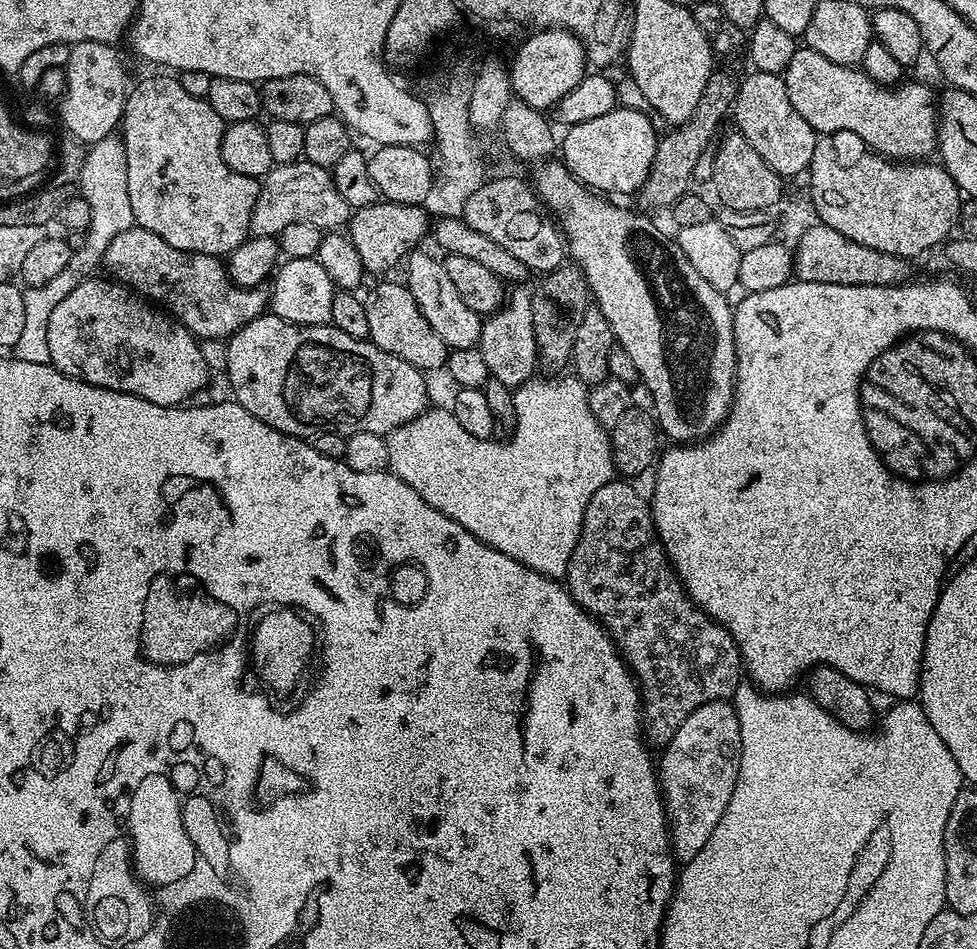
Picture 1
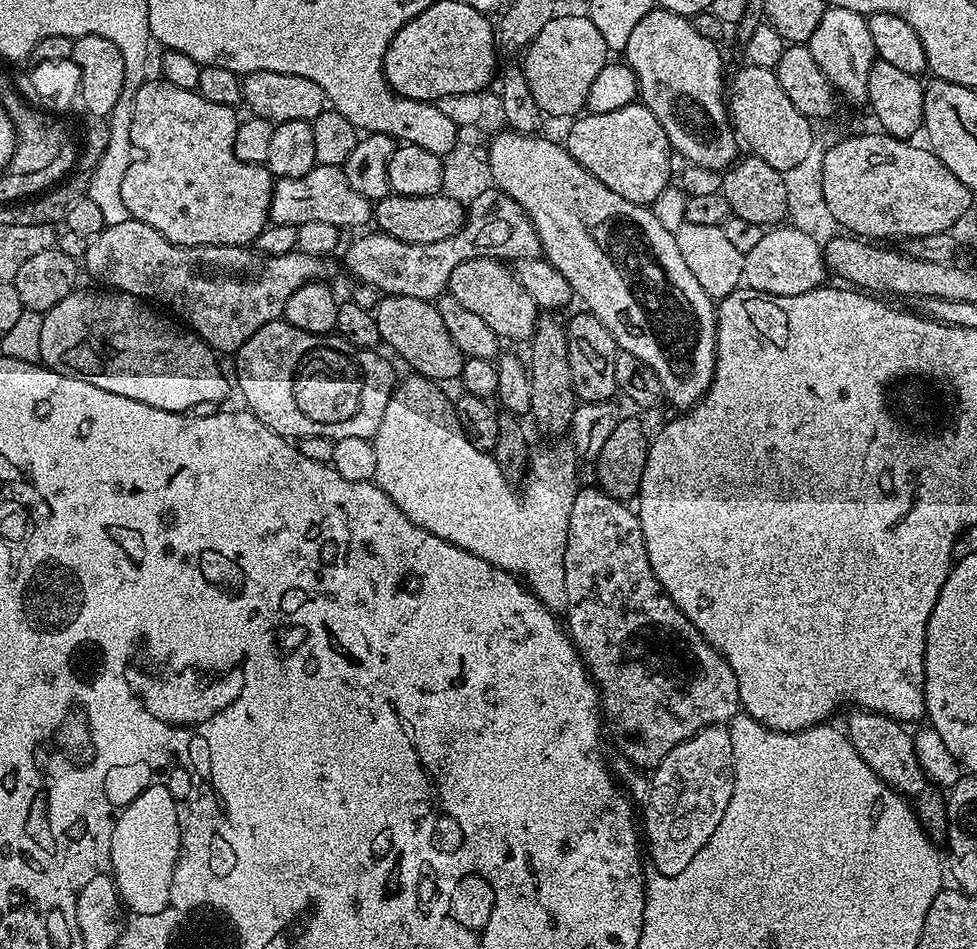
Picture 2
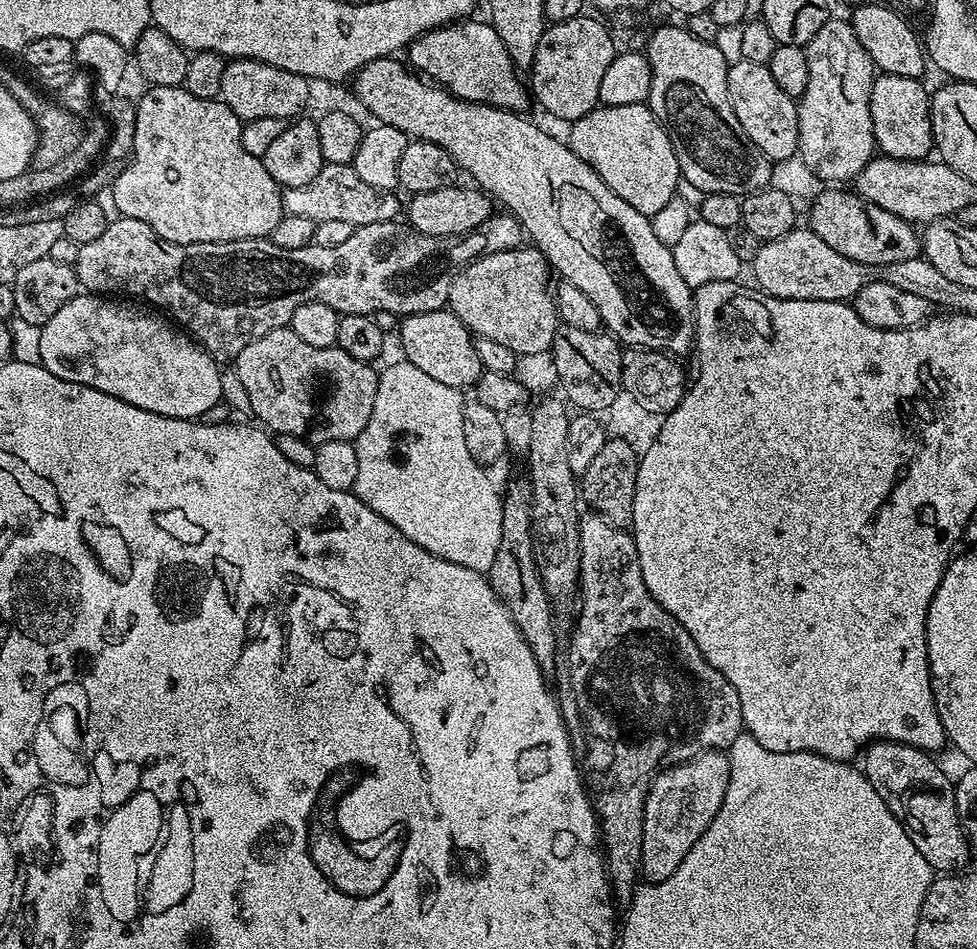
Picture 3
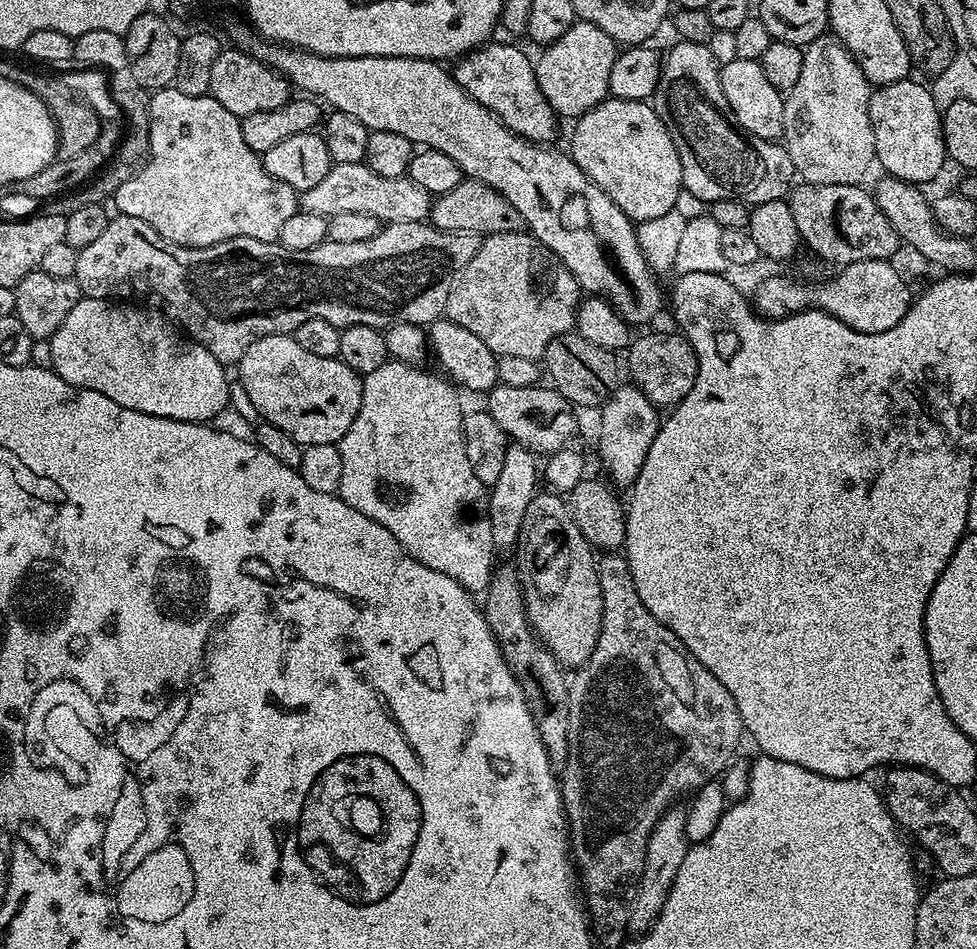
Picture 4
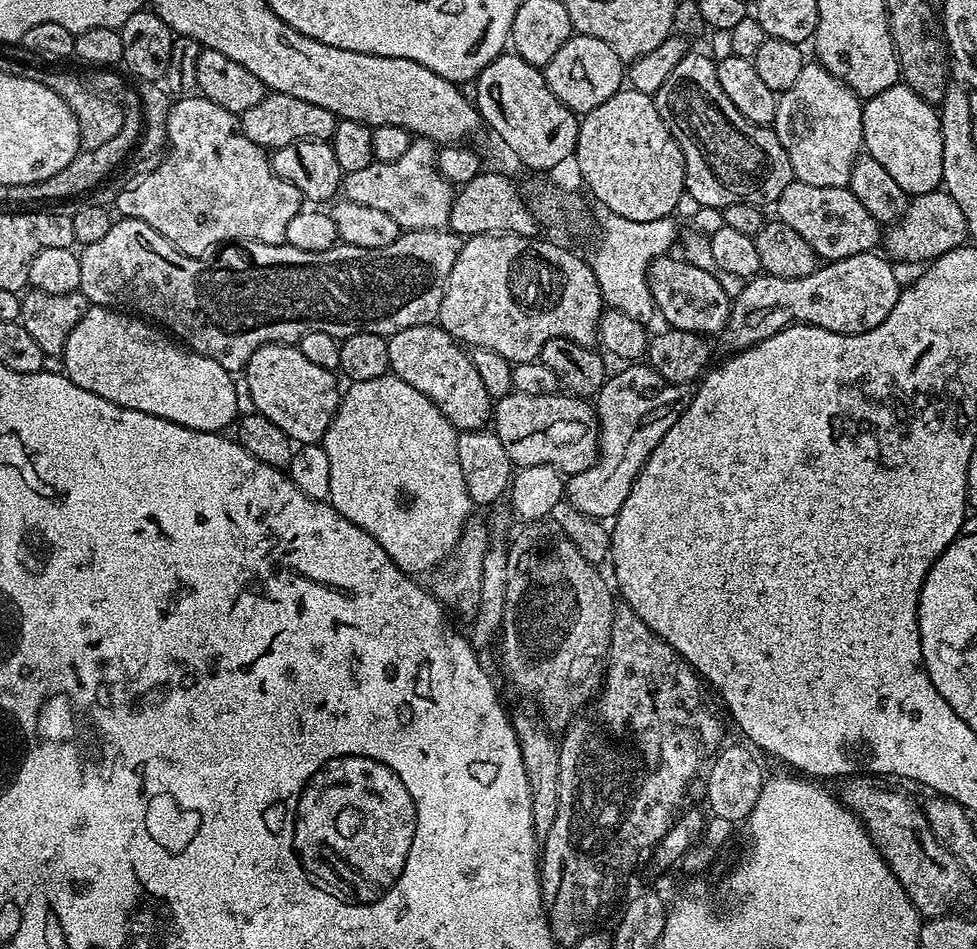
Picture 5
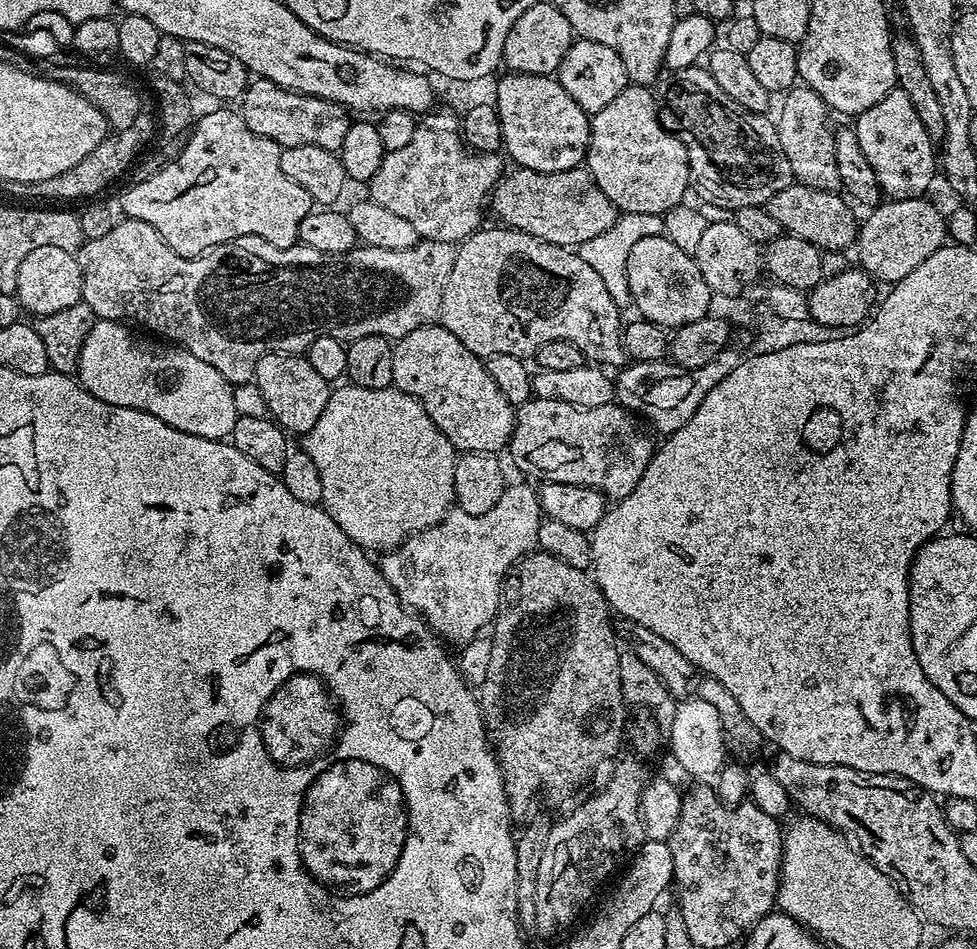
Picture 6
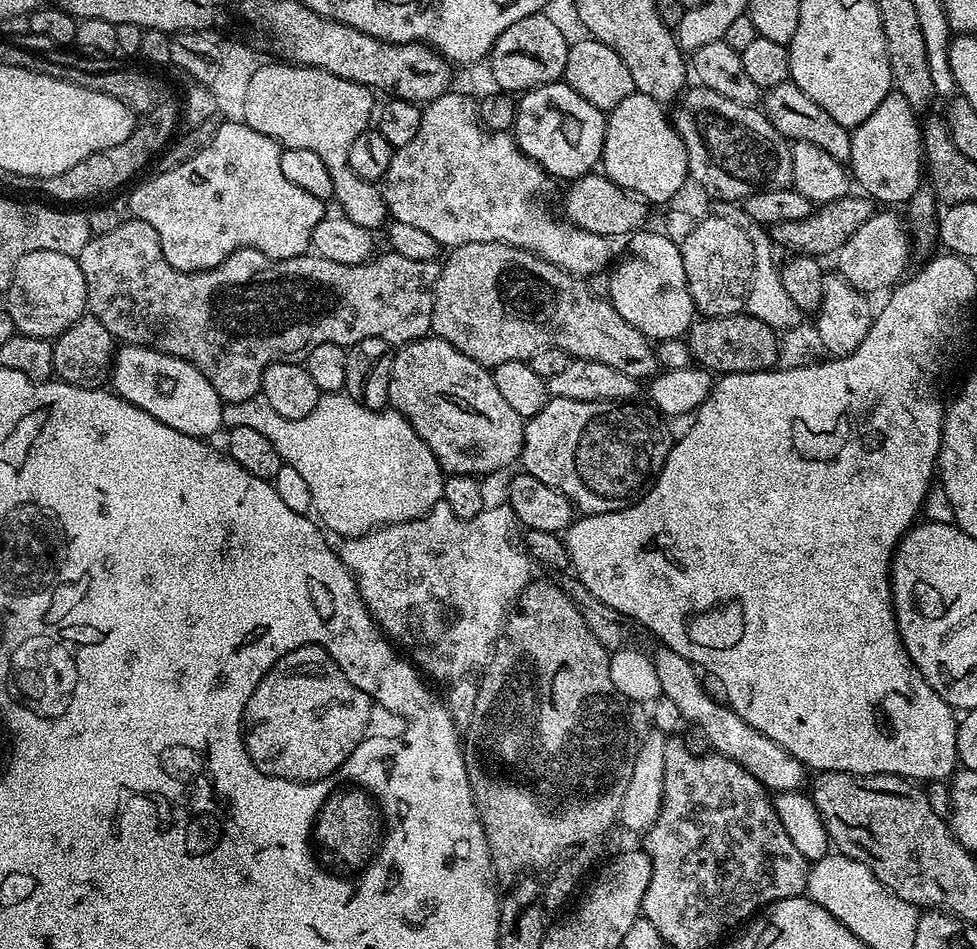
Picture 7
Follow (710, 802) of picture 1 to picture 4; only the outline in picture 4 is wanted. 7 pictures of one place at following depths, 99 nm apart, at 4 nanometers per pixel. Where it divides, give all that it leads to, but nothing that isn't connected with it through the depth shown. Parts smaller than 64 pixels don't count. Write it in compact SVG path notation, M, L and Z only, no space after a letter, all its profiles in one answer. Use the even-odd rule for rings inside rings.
M673 806L660 815L660 821L650 834L650 842L646 846L646 866L642 870L642 878L638 882L638 890L630 910L629 933L647 932L664 908L666 898L670 894L670 886L674 886L674 878L678 874L678 866L682 866L682 858L686 858L690 847L690 841L684 833L686 816L687 811L683 807Z

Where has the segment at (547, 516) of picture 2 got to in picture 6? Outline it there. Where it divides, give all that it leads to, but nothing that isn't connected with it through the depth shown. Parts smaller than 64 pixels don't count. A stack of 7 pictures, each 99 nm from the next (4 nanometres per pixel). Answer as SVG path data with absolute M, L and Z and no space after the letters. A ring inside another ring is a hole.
M351 382L345 383L345 385L345 388L333 387L329 391L326 410L322 410L318 422L314 422L312 429L303 433L302 440L304 440L304 444L302 444L302 451L310 456L315 469L318 470L318 478L322 480L320 504L326 510L326 514L330 514L330 518L334 518L334 522L338 522L338 526L342 526L342 534L350 537L359 548L365 549L372 554L383 554L392 551L393 548L399 548L400 544L407 540L408 537L413 536L414 533L437 524L444 517L445 512L453 507L454 466L456 465L458 451L442 434L442 430L434 424L429 414L415 397L407 396L395 387L383 388L382 390L366 390L362 386Z

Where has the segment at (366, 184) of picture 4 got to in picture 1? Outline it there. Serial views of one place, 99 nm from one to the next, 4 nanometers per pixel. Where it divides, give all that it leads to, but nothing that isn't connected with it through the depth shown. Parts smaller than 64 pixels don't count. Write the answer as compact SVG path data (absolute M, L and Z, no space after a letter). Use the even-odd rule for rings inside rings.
M301 158L295 164L275 165L268 171L267 176L263 177L260 193L254 202L252 217L249 220L249 229L253 236L274 237L279 237L280 232L293 222L310 222L310 226L318 226L322 230L340 230L347 225L349 215L348 203L338 194L331 171L322 166L314 166L310 161Z

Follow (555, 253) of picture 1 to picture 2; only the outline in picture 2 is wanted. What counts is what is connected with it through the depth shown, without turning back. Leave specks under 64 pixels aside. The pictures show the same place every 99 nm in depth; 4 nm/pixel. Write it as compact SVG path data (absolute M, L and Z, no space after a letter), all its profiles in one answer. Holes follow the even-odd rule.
M491 186L467 205L464 225L442 242L402 242L379 230L365 231L348 248L344 264L353 281L369 284L385 296L405 296L435 301L445 295L454 266L467 260L489 257L501 262L539 260L540 239L528 215L510 198L510 194Z

